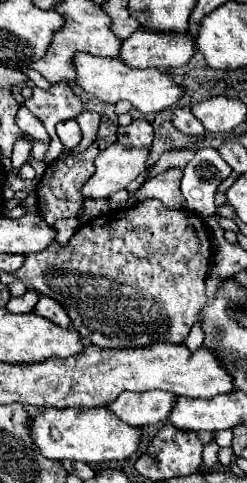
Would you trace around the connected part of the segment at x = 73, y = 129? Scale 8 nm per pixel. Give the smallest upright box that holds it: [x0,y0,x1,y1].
[56,120,82,150]

